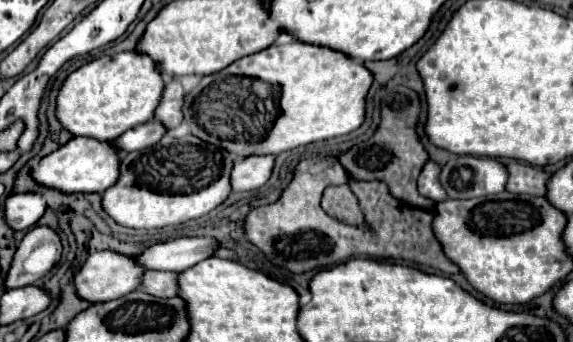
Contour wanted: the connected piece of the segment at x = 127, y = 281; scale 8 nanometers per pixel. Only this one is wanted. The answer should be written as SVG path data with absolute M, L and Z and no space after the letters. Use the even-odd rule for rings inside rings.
M110 250L108 252L96 252L96 254L90 254L88 260L80 266L80 270L74 274L76 296L80 300L90 302L90 304L116 300L120 296L126 296L134 288L138 288L142 274L144 274L144 268L140 268L132 256L124 256L124 254L110 252Z

